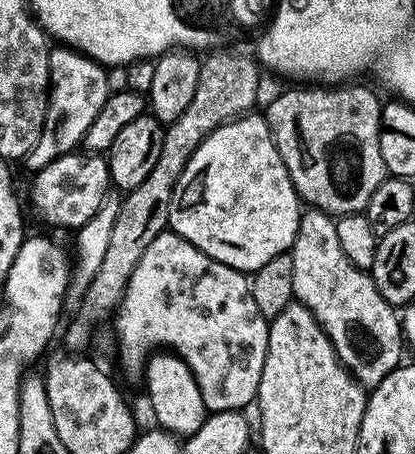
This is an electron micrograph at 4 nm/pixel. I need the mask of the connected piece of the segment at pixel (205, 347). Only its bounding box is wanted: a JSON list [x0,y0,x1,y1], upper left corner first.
[113,228,270,411]

